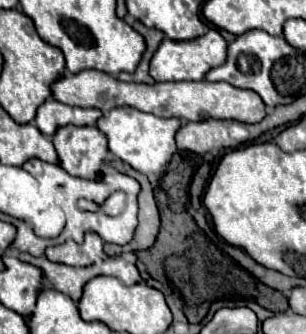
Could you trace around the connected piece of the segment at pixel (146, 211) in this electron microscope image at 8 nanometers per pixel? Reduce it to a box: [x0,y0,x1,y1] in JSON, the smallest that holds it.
[123,165,159,251]

